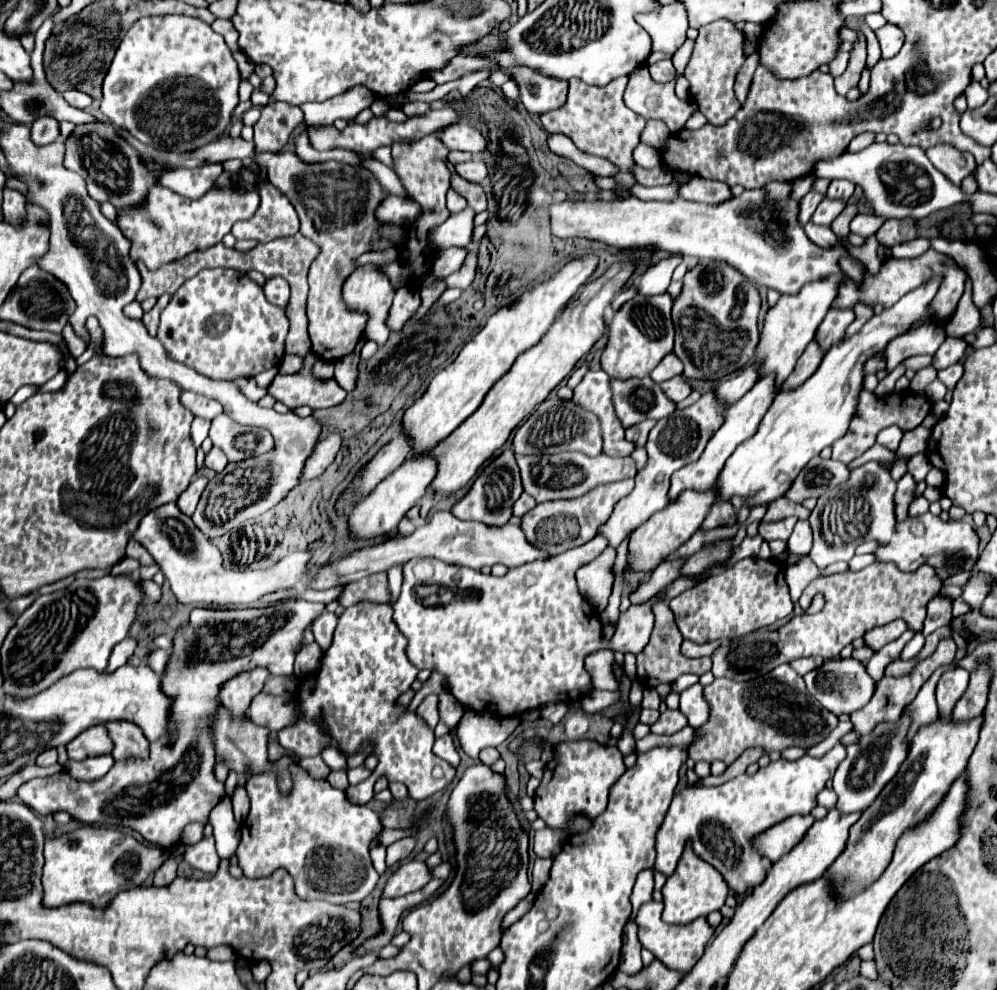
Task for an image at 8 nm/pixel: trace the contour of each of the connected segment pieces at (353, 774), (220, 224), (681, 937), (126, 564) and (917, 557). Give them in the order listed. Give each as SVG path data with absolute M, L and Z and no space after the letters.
M357 766L357 768L349 768L349 784L359 784L363 780L367 780L371 776L371 770L367 770L365 766Z
M155 186L155 190L147 196L147 206L121 212L117 226L131 240L131 258L143 260L153 270L155 266L163 266L163 262L183 258L183 254L189 254L191 250L203 250L215 242L221 242L221 238L231 232L231 226L239 220L251 218L257 206L257 192L231 194L231 188L211 188L203 198L191 200L165 186Z
M649 902L637 910L637 914L633 918L633 922L637 924L637 938L639 938L641 946L647 948L649 952L653 952L653 956L659 962L663 962L667 968L679 970L679 972L689 972L695 966L695 962L703 956L705 944L713 936L713 928L707 924L705 918L699 918L687 926L667 926L661 920L661 912L663 912L663 902Z
M125 557L112 568L111 574L113 575L130 574L131 572L137 570L139 567L140 563L137 560Z
M927 512L923 516L909 516L903 522L897 522L895 536L887 544L879 544L875 540L863 542L857 548L857 554L873 554L877 562L893 562L901 572L915 572L921 564L929 564L933 568L945 570L947 574L957 574L975 566L979 558L979 538L969 524L959 520L943 522L939 516Z

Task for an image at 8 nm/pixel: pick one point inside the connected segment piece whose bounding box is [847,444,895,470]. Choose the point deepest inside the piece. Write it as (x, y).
(877, 452)

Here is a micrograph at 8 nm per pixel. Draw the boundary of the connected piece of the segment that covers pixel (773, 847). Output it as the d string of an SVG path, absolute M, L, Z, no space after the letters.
M791 816L779 822L779 826L767 830L765 834L759 834L755 846L759 846L759 852L771 858L771 862L777 862L803 840L805 832L811 828L813 822L813 816Z

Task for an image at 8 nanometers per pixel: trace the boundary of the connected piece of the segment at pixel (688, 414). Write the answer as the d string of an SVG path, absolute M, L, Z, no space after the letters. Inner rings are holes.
M711 388L689 408L675 410L675 414L671 414L671 416L667 416L655 424L655 428L649 432L649 440L645 444L647 464L643 466L643 470L637 472L633 492L617 502L611 518L599 530L599 534L603 534L609 540L609 546L617 548L629 532L633 532L637 526L641 526L645 520L649 520L651 514L663 510L669 504L667 492L671 486L671 482L669 482L671 474L701 456L709 438L725 422L725 410L721 406L723 404L717 402L715 388Z

